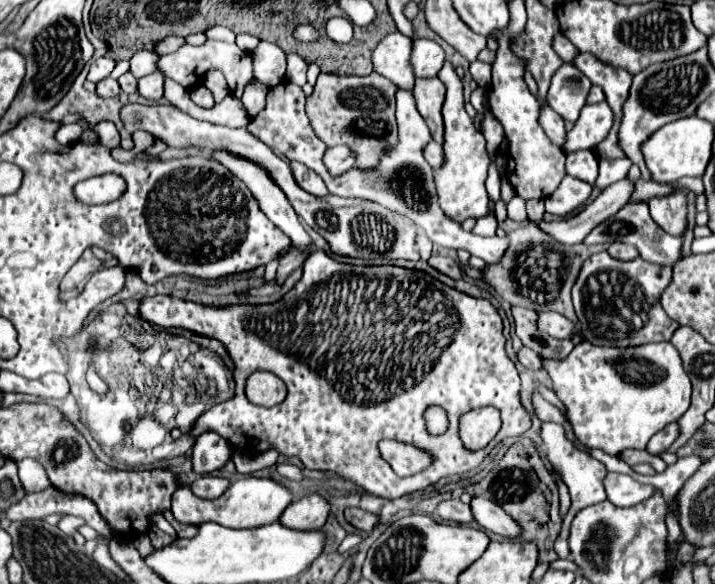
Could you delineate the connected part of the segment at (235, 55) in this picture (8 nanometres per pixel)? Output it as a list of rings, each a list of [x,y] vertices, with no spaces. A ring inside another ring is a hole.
[[[207,40],[203,46],[189,46],[183,44],[177,52],[165,54],[159,58],[159,68],[173,78],[177,84],[181,84],[187,90],[193,90],[197,86],[197,76],[199,80],[203,80],[203,76],[213,68],[213,70],[221,70],[227,78],[227,84],[231,88],[233,94],[241,96],[243,84],[247,82],[247,74],[253,74],[251,70],[251,58],[247,52],[243,52],[237,44],[227,44],[227,42],[217,42],[217,40]]]

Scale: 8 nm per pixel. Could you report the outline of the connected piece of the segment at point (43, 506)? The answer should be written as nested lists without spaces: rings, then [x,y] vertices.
[[[53,486],[21,498],[17,504],[13,504],[13,508],[7,508],[5,518],[7,520],[27,520],[27,518],[43,518],[47,514],[79,516],[99,534],[103,534],[103,536],[113,534],[109,524],[103,520],[103,516],[99,514],[97,506],[91,500],[87,500],[85,496],[73,496],[73,494],[59,492]]]

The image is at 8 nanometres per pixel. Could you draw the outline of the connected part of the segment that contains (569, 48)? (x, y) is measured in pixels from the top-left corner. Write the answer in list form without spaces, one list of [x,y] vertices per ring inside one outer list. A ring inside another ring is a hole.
[[[561,32],[553,38],[553,50],[555,50],[565,62],[571,62],[571,60],[579,54],[579,50],[577,50]]]

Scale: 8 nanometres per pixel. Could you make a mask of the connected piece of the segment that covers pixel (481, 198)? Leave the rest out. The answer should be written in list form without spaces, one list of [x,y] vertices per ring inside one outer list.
[[[445,62],[445,66],[439,72],[439,78],[447,86],[447,98],[443,104],[443,122],[445,122],[445,164],[443,168],[435,170],[435,184],[439,192],[439,204],[447,216],[451,216],[457,222],[463,222],[467,218],[481,218],[487,214],[487,166],[489,156],[485,150],[485,138],[475,128],[473,120],[465,112],[465,100],[463,100],[463,84],[459,76],[455,74],[455,68],[451,62]]]

